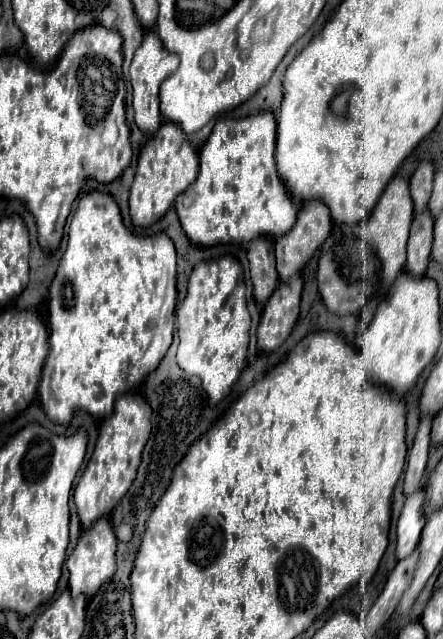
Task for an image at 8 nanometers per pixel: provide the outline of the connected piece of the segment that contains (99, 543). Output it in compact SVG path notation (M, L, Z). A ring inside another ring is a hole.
M101 517L89 529L83 529L73 553L67 559L67 569L71 573L69 591L73 597L77 597L79 593L87 597L95 595L97 589L115 573L115 549L117 549L117 537L107 517Z

